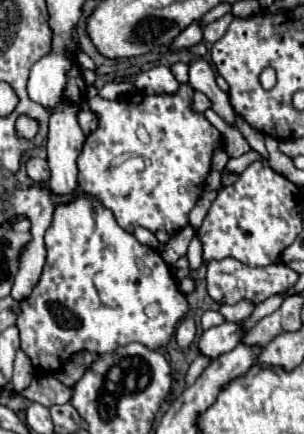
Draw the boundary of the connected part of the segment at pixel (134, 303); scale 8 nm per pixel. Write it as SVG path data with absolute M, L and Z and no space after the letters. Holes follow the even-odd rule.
M74 197L74 201L68 205L60 205L60 209L56 209L56 217L46 233L46 249L48 257L40 281L30 297L20 301L20 315L16 319L16 327L20 331L20 349L30 357L38 377L58 373L72 355L82 351L104 355L114 353L118 347L132 341L142 343L148 349L166 347L176 325L188 313L188 301L178 289L176 279L160 253L138 243L134 235L124 233L124 229L116 225L112 213L108 213L108 209L100 209L92 197L88 197L88 201L84 201L84 197ZM136 257L150 267L150 275L140 273L136 267ZM152 303L160 305L160 313L156 317L146 315L146 307Z

